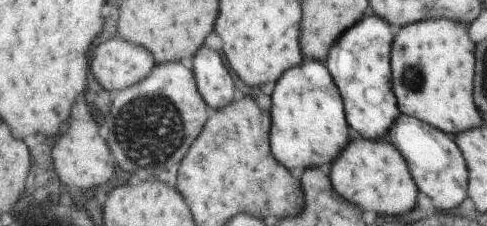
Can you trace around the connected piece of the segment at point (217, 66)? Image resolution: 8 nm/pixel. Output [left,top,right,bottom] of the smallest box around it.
[190,45,236,112]

